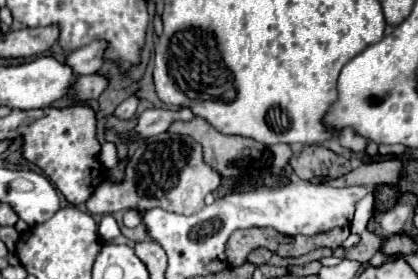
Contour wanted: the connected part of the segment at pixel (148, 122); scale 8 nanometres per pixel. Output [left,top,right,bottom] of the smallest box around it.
[133,108,195,140]

